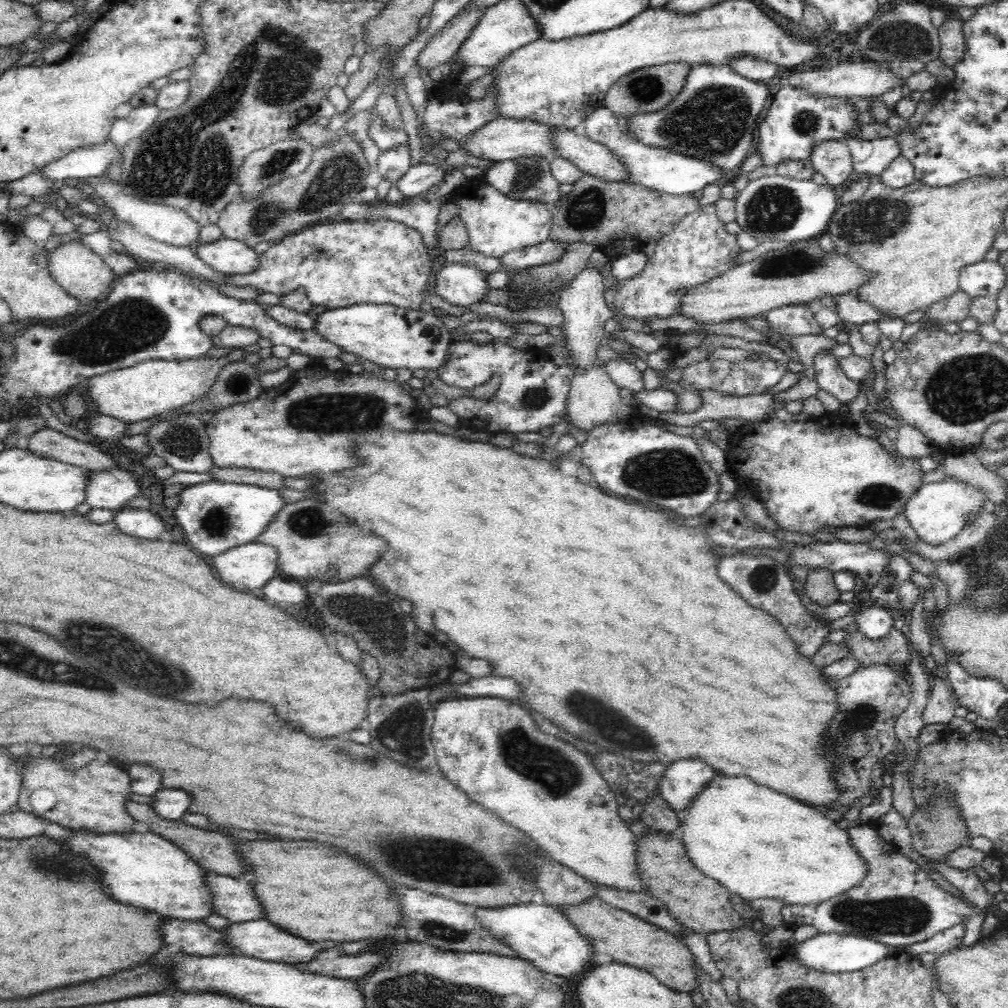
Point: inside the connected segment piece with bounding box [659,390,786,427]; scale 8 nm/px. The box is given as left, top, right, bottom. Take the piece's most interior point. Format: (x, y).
(714, 406)

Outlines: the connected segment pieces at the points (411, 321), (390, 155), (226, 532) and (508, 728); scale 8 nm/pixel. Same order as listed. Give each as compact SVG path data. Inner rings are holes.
M362 303L352 306L326 309L318 313L313 322L316 322L316 328L312 330L318 336L321 336L330 344L337 344L345 352L357 354L360 358L375 362L385 368L442 368L448 360L448 331L440 320L422 312L416 312L412 309L404 309L398 305L377 303Z
M402 143L381 151L376 169L391 185L395 185L396 181L410 168L411 162L410 145Z
M206 481L185 487L177 497L178 502L173 509L176 525L184 531L186 542L192 549L208 556L256 540L284 506L278 490L253 484Z
M469 696L458 698L447 697L434 704L433 717L434 722L431 726L431 743L435 750L435 759L438 768L440 768L439 771L441 771L441 774L444 774L450 782L460 787L473 802L480 803L482 807L485 807L485 810L493 811L494 814L500 815L505 822L512 824L516 829L520 829L520 831L524 831L542 850L546 851L546 855L551 859L570 868L575 874L582 876L588 882L606 884L606 886L610 886L611 888L629 890L629 892L649 892L645 884L643 884L641 874L639 874L639 868L637 868L636 864L636 837L632 831L626 827L624 820L622 820L619 814L620 808L617 805L617 799L614 798L613 791L609 789L605 778L599 773L597 767L593 765L585 753L578 751L572 743L564 741L564 739L560 739L560 737L551 736L549 733L540 729L534 719L530 717L529 711L518 702L512 704L512 700L510 699L494 697L470 698Z

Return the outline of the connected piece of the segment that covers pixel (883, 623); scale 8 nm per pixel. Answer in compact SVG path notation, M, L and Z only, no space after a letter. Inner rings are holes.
M876 605L863 606L856 612L854 623L857 626L857 632L866 639L881 639L888 634L892 626L892 618L886 612L886 609Z

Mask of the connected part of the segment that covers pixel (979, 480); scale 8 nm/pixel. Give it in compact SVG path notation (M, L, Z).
M971 450L959 455L948 455L943 460L943 471L948 477L956 477L980 489L986 500L1003 505L1006 502L1002 481L990 473L975 457Z

